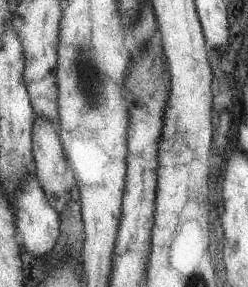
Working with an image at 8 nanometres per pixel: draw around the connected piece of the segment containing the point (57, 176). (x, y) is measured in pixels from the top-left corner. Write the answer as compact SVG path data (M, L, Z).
M34 114L31 122L31 154L39 186L43 188L47 202L60 213L69 202L71 183L55 120Z

